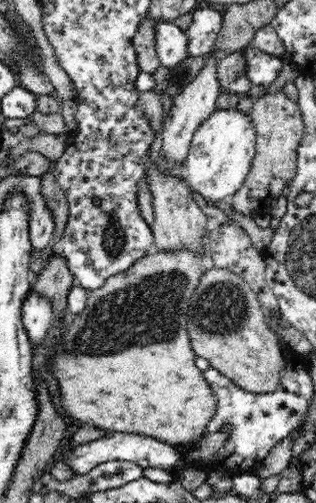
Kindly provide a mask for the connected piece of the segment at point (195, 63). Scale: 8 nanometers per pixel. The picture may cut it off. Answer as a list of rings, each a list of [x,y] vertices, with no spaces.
[[[198,57],[186,58],[180,65],[174,67],[160,66],[152,74],[156,80],[156,88],[154,91],[157,95],[169,95],[172,99],[176,99],[182,89],[186,89],[196,74],[204,66],[203,61],[199,61]]]

